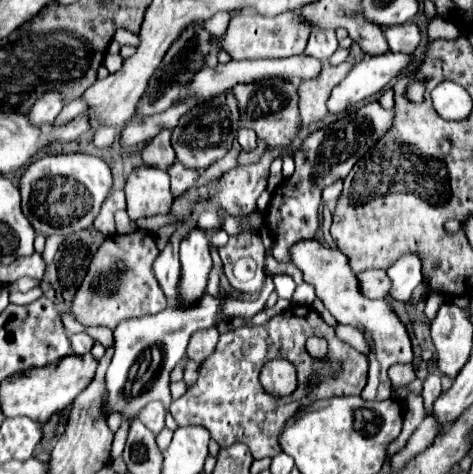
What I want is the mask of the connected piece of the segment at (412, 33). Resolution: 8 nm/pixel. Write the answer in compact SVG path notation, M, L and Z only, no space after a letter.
M414 22L398 24L392 28L386 28L386 40L392 52L406 52L412 54L420 42L420 30Z

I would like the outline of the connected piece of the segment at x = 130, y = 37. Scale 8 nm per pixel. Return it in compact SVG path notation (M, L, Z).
M118 29L113 36L113 40L118 42L121 46L132 45L137 47L140 42L138 35L126 29Z

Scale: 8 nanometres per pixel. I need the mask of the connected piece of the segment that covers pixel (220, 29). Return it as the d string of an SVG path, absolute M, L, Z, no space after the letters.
M218 12L214 18L204 22L204 28L208 28L210 34L222 36L226 32L226 28L228 28L228 22L230 22L230 16L226 12Z

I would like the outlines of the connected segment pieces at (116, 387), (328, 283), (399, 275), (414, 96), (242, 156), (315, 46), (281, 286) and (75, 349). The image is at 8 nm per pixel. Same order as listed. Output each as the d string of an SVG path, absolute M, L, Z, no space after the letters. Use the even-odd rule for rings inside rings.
M210 294L200 296L196 304L170 304L166 310L142 316L136 320L124 320L114 330L114 354L106 370L106 404L104 412L120 412L124 420L136 420L138 412L152 400L160 400L166 408L166 428L174 430L176 422L170 414L170 372L186 356L186 346L192 332L212 328L222 304L222 298Z
M302 240L292 248L292 262L304 272L304 280L314 284L316 296L324 302L324 306L330 310L330 314L336 318L340 324L350 324L358 330L364 330L364 336L374 350L374 356L378 360L378 374L374 376L376 380L368 380L366 388L362 390L364 400L384 400L390 398L392 394L392 382L388 378L388 368L392 364L410 364L414 360L412 352L412 342L408 336L406 326L402 320L396 316L396 312L390 308L386 300L370 300L364 298L360 292L360 284L356 274L350 268L348 256L344 256L338 248L328 248L320 244L318 240Z
M416 252L402 254L390 268L388 276L392 280L390 296L402 302L408 302L412 298L414 288L422 282L422 260Z
M414 78L406 88L406 96L408 96L410 102L422 102L424 100L424 90L426 90L426 82Z
M259 140L256 148L249 152L244 152L244 150L240 150L240 154L238 154L238 166L246 166L259 162L260 158L266 151L266 144Z
M333 29L314 30L308 38L306 46L306 56L318 58L318 60L328 60L338 48L338 38Z
M278 274L278 276L274 276L274 286L276 286L278 296L284 298L284 300L290 300L290 298L292 298L292 292L294 292L294 288L296 288L294 280L292 280L288 274Z
M80 332L80 334L72 334L70 336L70 348L72 348L72 354L88 354L92 350L92 344L94 340L86 334L86 332Z

